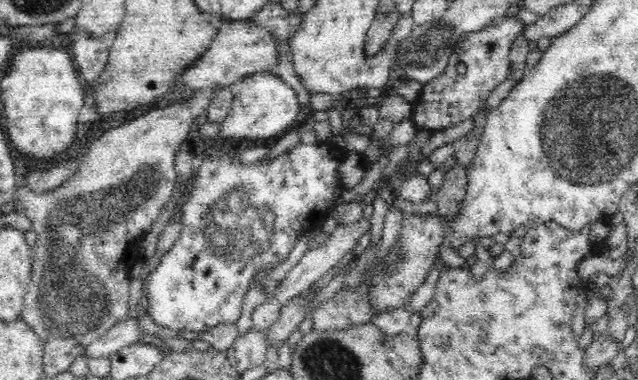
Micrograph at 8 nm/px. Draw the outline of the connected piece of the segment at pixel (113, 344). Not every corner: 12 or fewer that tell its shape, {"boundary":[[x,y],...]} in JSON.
{"boundary":[[129,315],[85,350],[88,359],[110,359],[139,342],[144,331]]}

